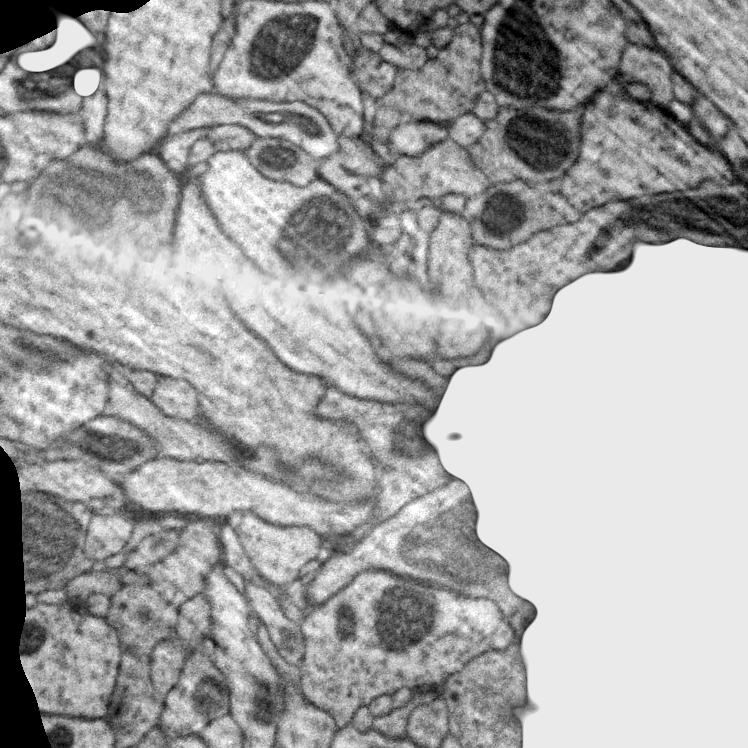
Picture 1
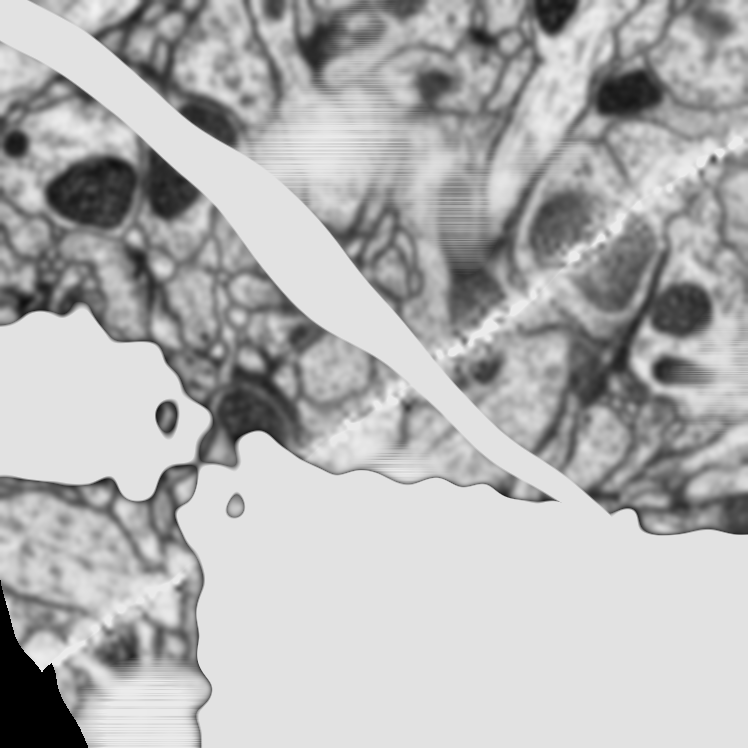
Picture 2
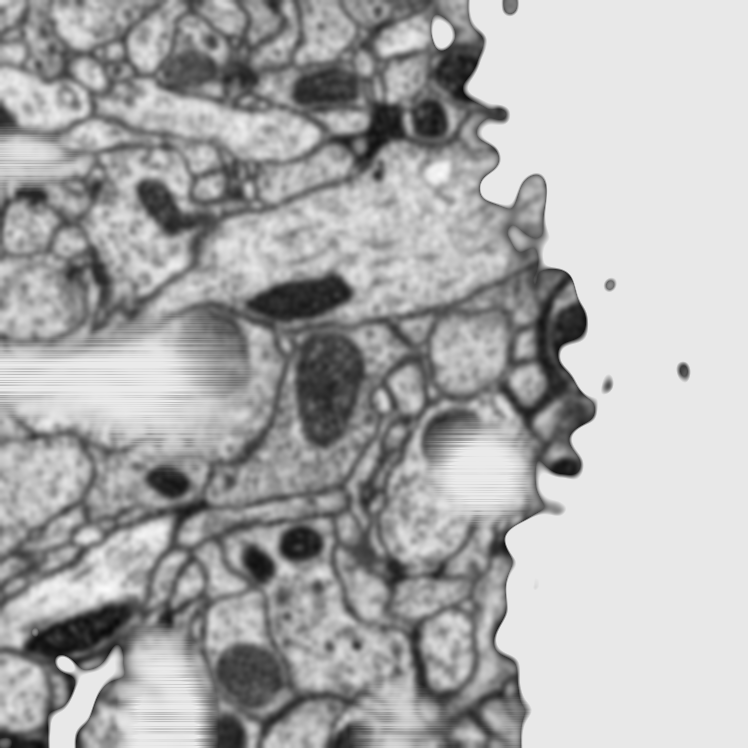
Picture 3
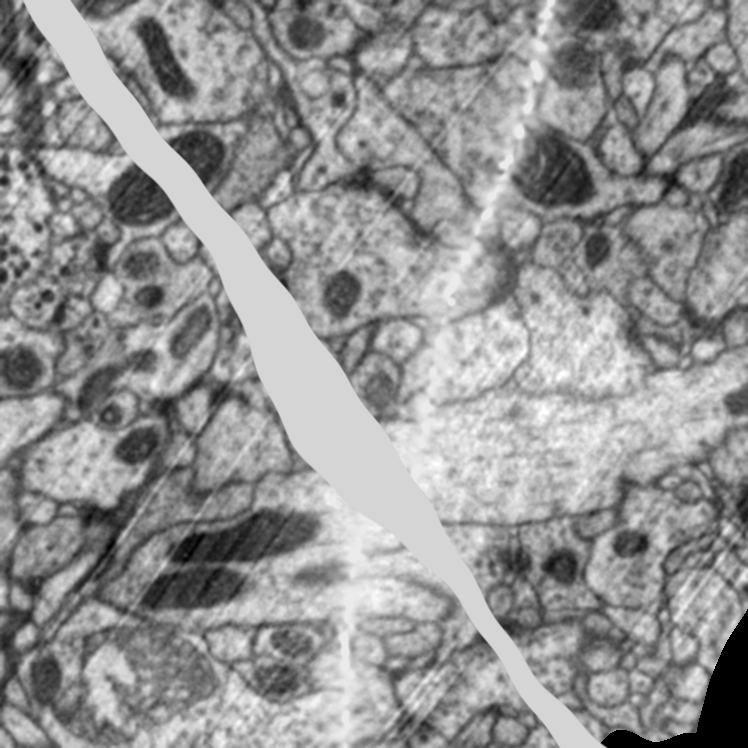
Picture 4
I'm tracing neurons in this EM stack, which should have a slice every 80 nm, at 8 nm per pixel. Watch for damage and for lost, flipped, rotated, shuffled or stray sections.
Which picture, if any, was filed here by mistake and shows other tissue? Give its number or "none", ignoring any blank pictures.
none

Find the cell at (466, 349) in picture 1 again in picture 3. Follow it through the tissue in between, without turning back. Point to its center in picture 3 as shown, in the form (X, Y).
(406, 383)

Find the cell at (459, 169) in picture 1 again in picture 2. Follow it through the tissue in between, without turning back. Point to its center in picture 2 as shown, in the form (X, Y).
(191, 297)

